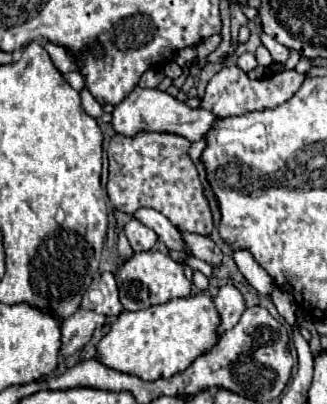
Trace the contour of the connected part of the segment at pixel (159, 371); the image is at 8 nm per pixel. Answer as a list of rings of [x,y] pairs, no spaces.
[[[206,293],[172,299],[164,305],[152,305],[148,309],[130,313],[124,311],[118,315],[116,323],[110,325],[108,335],[98,343],[98,357],[106,367],[136,375],[142,381],[168,379],[176,373],[186,371],[200,355],[212,351],[220,341],[220,313]]]

